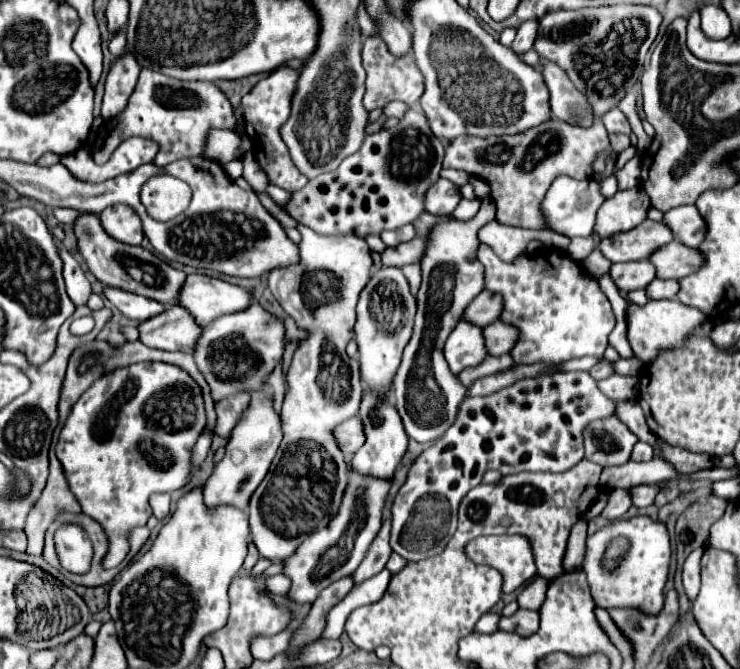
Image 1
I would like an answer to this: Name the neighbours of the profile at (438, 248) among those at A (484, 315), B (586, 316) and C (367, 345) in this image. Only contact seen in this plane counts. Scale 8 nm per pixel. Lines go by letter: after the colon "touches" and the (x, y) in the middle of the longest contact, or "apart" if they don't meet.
A: touches (470, 302)
B: touches (483, 266)
C: touches (405, 346)

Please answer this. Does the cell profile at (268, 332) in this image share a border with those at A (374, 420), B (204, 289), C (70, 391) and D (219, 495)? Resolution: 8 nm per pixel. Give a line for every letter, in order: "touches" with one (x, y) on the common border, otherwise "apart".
A: apart
B: touches (227, 314)
C: touches (204, 378)
D: touches (260, 389)

